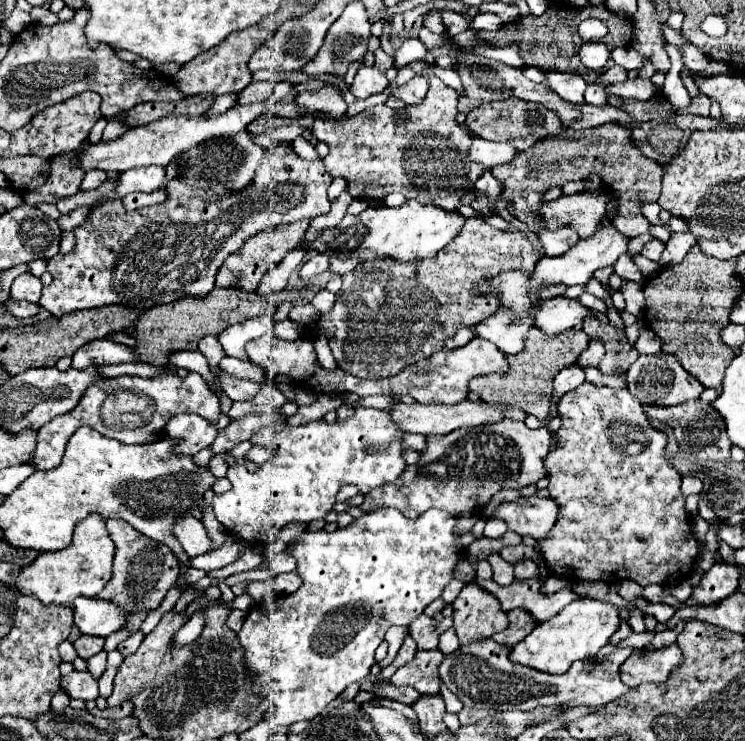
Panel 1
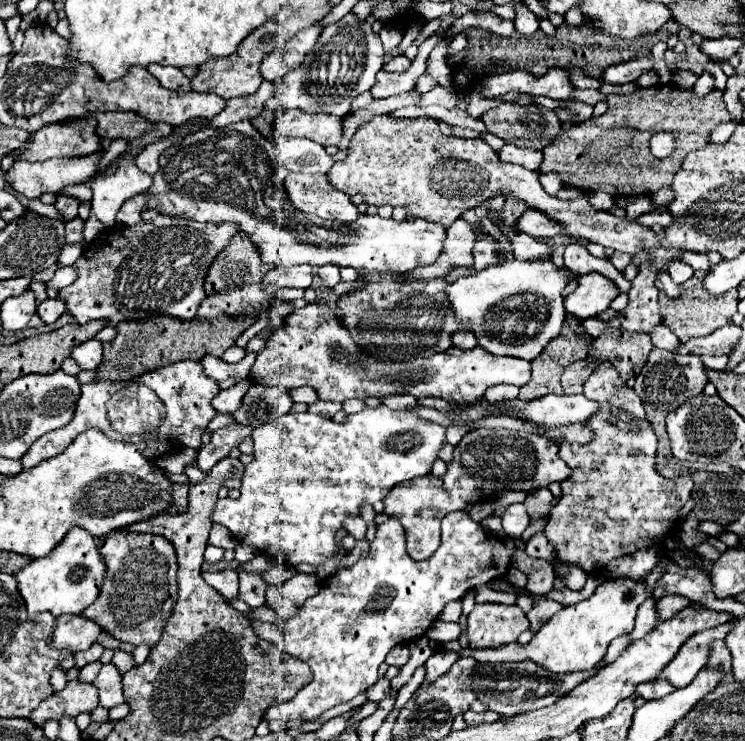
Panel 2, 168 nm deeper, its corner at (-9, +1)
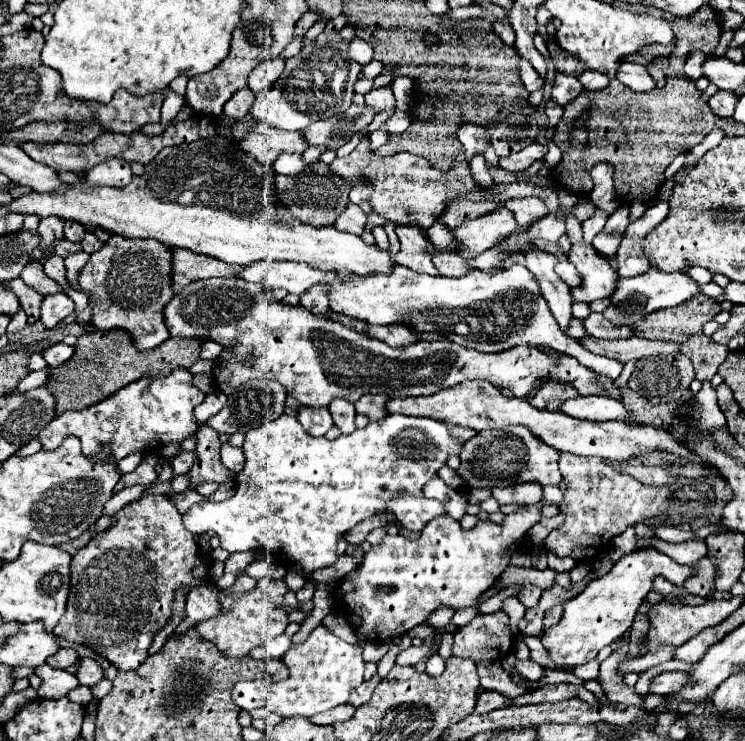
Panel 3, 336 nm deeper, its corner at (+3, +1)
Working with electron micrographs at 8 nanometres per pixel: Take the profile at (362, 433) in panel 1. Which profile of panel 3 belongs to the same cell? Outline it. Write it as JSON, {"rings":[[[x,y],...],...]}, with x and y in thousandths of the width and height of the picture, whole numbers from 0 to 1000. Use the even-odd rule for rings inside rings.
{"rings":[[[376,560],[344,579],[336,579],[328,595],[330,628],[317,641],[317,665],[295,679],[271,676],[263,679],[250,695],[247,709],[255,719],[290,719],[298,741],[317,744],[370,744],[389,754],[397,754],[413,773],[446,762],[451,752],[451,730],[467,719],[478,706],[523,690],[534,698],[534,706],[548,717],[566,717],[583,698],[601,695],[596,682],[583,673],[572,673],[566,657],[577,644],[588,641],[588,633],[599,628],[604,614],[617,614],[620,598],[607,590],[596,571],[574,563],[518,560],[513,568],[497,571],[489,579],[478,579],[470,587],[456,587],[448,595],[438,590],[413,587],[403,568],[392,560]]]}

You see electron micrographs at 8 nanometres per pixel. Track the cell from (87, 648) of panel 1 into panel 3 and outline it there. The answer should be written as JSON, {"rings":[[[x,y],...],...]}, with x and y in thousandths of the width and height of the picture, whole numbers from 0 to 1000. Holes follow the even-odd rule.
{"rings":[[[78,876],[70,887],[64,887],[64,897],[72,903],[91,903],[105,892],[105,881],[99,876]]]}

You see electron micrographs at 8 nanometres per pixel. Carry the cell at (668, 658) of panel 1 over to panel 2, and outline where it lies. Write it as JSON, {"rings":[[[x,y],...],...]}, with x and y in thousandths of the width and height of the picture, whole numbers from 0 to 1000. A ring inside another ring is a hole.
{"rings":[[[977,843],[948,849],[940,854],[932,854],[907,881],[907,887],[883,908],[886,916],[899,919],[905,927],[918,927],[932,919],[937,906],[948,897],[948,887],[953,881],[956,865],[972,862],[972,854],[977,852]]]}

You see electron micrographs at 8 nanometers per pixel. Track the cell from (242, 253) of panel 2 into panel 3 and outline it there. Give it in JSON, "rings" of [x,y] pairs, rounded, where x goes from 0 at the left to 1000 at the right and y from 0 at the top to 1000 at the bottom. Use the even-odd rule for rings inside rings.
{"rings":[[[231,336],[231,393],[242,390],[266,377],[282,374],[317,374],[317,360],[290,352],[287,347],[274,347],[252,341],[252,336]]]}

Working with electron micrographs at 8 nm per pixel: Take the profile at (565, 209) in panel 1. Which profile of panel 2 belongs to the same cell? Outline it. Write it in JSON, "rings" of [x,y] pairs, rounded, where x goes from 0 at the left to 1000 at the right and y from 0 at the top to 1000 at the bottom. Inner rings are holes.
{"rings":[[[709,282],[693,301],[693,309],[714,317],[714,320],[746,320],[757,314],[757,306],[749,298],[733,293],[722,282]]]}

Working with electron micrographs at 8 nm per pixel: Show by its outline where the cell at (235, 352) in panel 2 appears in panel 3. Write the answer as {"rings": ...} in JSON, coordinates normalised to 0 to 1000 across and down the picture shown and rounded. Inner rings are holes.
{"rings":[[[277,457],[277,463],[268,466],[268,484],[282,484],[282,487],[290,487],[298,476],[298,468],[282,457]]]}

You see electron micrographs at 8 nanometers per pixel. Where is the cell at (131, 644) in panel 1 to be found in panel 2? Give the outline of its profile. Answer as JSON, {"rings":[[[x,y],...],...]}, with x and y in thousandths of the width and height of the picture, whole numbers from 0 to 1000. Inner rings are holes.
{"rings":[[[156,879],[153,887],[150,887],[150,895],[161,897],[161,903],[169,908],[169,906],[174,906],[180,900],[180,884],[172,881],[172,879]]]}

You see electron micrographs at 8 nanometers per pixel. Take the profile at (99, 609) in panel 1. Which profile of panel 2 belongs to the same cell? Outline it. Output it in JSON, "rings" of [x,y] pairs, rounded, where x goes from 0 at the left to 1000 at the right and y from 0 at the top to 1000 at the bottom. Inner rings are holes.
{"rings":[[[81,830],[75,838],[70,870],[75,870],[75,876],[91,873],[97,881],[113,879],[129,868],[137,852],[140,849],[129,838],[110,830]]]}

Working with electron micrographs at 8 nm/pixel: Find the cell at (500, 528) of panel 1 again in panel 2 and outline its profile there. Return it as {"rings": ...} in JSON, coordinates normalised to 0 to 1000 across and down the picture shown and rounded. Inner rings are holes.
{"rings":[[[701,679],[685,682],[674,695],[674,714],[682,725],[698,725],[709,711],[709,692]]]}

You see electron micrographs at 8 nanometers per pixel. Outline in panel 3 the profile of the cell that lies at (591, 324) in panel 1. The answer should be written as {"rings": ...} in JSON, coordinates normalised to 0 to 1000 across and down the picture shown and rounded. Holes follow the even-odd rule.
{"rings":[[[736,514],[736,520],[728,520],[719,533],[711,538],[711,544],[725,555],[752,555],[752,547],[760,538],[770,538],[773,525],[768,520],[746,520],[744,514]]]}

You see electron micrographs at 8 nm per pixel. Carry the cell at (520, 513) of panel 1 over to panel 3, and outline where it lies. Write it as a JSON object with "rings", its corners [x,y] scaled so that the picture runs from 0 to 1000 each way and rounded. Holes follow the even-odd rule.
{"rings":[[[698,652],[698,655],[687,655],[687,657],[677,657],[677,660],[660,660],[660,668],[668,673],[671,682],[679,679],[695,679],[695,682],[706,682],[706,679],[719,679],[728,671],[728,655],[722,652]]]}

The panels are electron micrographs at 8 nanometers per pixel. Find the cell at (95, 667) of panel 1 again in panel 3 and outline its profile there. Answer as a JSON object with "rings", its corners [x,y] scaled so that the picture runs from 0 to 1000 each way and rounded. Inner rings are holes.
{"rings":[[[107,926],[91,934],[91,943],[97,947],[106,949],[109,951],[117,951],[123,943],[125,938],[119,927]]]}

